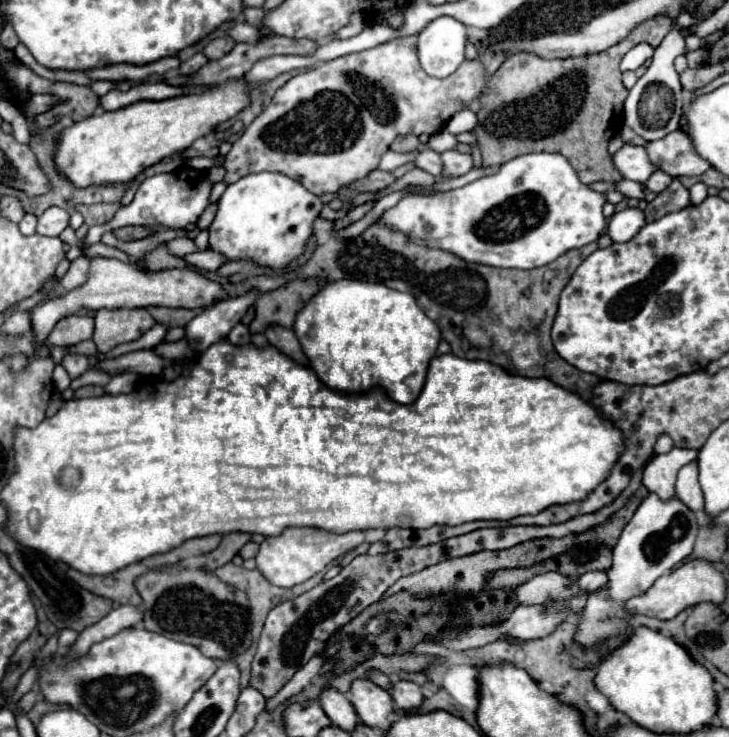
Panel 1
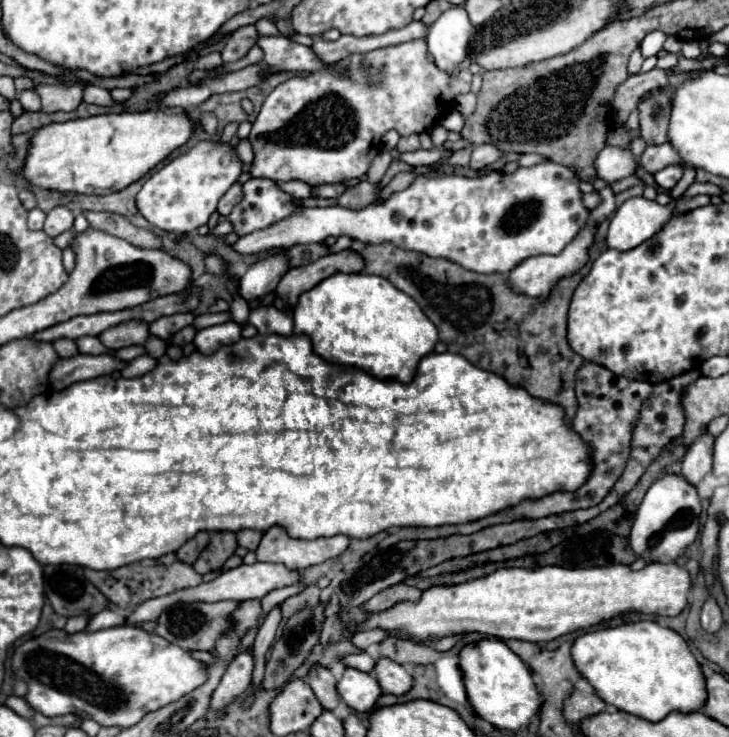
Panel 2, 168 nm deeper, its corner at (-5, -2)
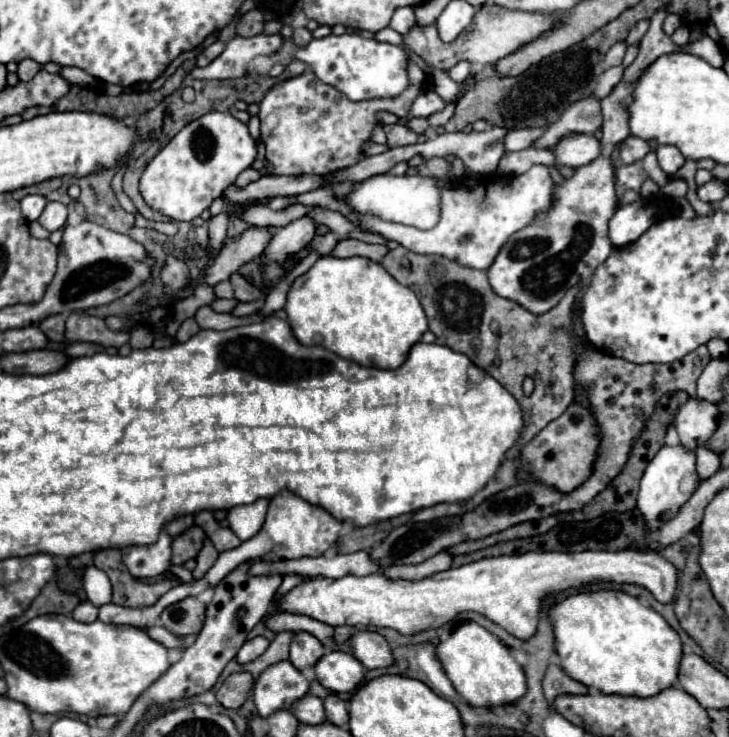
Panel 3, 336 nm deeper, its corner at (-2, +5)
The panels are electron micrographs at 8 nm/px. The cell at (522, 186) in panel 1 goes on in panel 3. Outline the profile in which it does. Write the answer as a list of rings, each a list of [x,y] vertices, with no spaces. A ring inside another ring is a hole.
[[[536,164],[528,172],[518,176],[492,174],[482,180],[474,188],[458,182],[458,184],[442,184],[440,186],[440,220],[430,230],[418,230],[404,224],[386,222],[374,214],[362,214],[358,228],[362,232],[380,234],[386,240],[394,240],[402,244],[406,250],[416,254],[436,254],[450,260],[456,260],[462,266],[486,270],[492,266],[498,250],[508,242],[508,238],[534,224],[538,214],[548,212],[554,204],[554,182],[548,166]]]

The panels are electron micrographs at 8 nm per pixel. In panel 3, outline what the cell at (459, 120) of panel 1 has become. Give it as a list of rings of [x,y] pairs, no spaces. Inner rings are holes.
[[[426,90],[422,92],[416,100],[414,100],[414,106],[410,110],[410,118],[414,116],[432,116],[436,112],[442,112],[446,108],[446,102],[432,90]]]

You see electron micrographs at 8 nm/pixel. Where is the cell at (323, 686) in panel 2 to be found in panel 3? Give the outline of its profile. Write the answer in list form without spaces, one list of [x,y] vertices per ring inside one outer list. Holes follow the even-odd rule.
[[[296,632],[292,646],[290,646],[290,662],[298,668],[304,670],[306,666],[314,668],[314,664],[324,656],[324,646],[320,640],[316,640],[308,632]]]

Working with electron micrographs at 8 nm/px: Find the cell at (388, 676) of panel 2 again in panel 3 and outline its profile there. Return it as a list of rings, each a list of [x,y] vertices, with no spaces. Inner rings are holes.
[[[358,630],[358,634],[354,634],[354,638],[348,640],[348,644],[352,646],[352,654],[368,670],[388,668],[388,666],[394,664],[394,656],[392,656],[390,644],[376,632]]]

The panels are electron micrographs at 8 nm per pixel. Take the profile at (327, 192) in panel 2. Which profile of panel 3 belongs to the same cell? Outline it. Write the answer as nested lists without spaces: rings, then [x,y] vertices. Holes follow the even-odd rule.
[[[262,176],[260,180],[252,182],[244,190],[238,190],[234,186],[228,186],[224,190],[224,196],[230,198],[230,202],[250,202],[260,198],[274,198],[274,196],[294,196],[302,192],[316,190],[326,184],[324,176]]]

